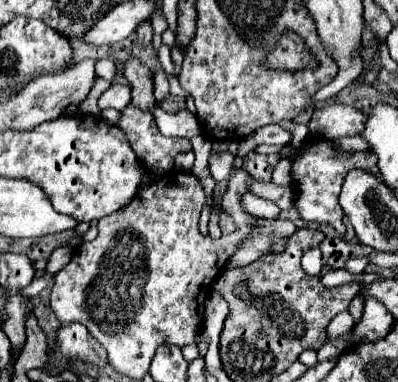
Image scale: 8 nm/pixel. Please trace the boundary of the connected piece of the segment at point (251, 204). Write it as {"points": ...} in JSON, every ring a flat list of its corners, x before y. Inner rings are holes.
{"points":[[245,193,245,195,241,197,241,205,243,205,243,209,245,209,247,213,259,215,259,217,267,217,267,219,277,219,277,215,281,213,281,209,279,209,273,201,255,197,253,193]]}

